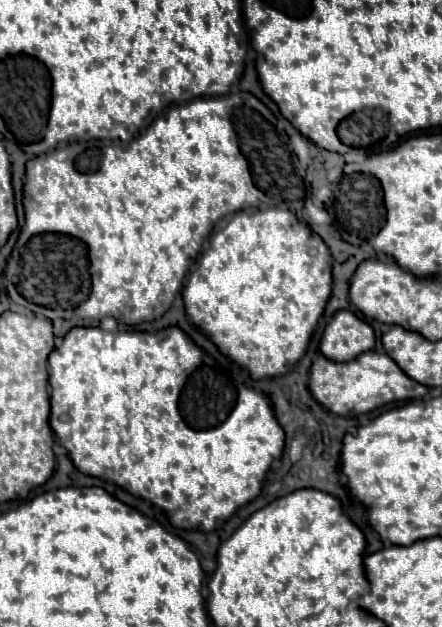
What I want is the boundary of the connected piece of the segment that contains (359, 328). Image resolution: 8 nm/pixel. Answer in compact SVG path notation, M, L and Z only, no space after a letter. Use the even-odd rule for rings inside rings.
M348 310L336 312L320 340L320 352L332 362L348 362L372 348L374 348L372 326Z

